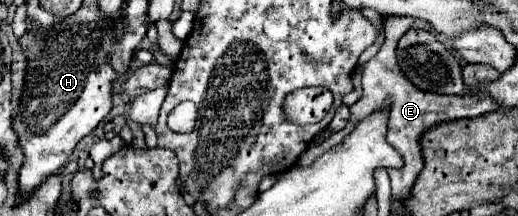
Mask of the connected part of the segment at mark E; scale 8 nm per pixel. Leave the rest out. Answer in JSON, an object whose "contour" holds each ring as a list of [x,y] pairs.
{"contour":[[[390,18],[384,24],[384,42],[378,50],[378,54],[374,58],[370,58],[364,68],[362,68],[362,88],[364,88],[364,96],[350,106],[352,116],[356,116],[358,122],[362,122],[370,112],[382,110],[384,104],[390,100],[390,108],[388,108],[388,134],[386,140],[392,148],[396,148],[404,160],[402,168],[388,168],[390,180],[392,180],[392,198],[394,200],[402,200],[410,194],[410,188],[418,176],[418,172],[422,170],[422,152],[418,148],[418,136],[422,136],[422,132],[426,132],[428,128],[432,128],[434,124],[440,122],[448,122],[448,120],[458,120],[458,118],[476,118],[482,114],[488,114],[492,110],[498,108],[498,104],[492,104],[494,100],[490,100],[488,96],[478,96],[478,94],[464,94],[464,96],[442,96],[442,94],[432,94],[432,92],[424,92],[414,88],[414,84],[410,84],[404,76],[402,70],[398,68],[396,62],[396,44],[400,40],[400,36],[412,26],[414,20],[410,18]]]}

